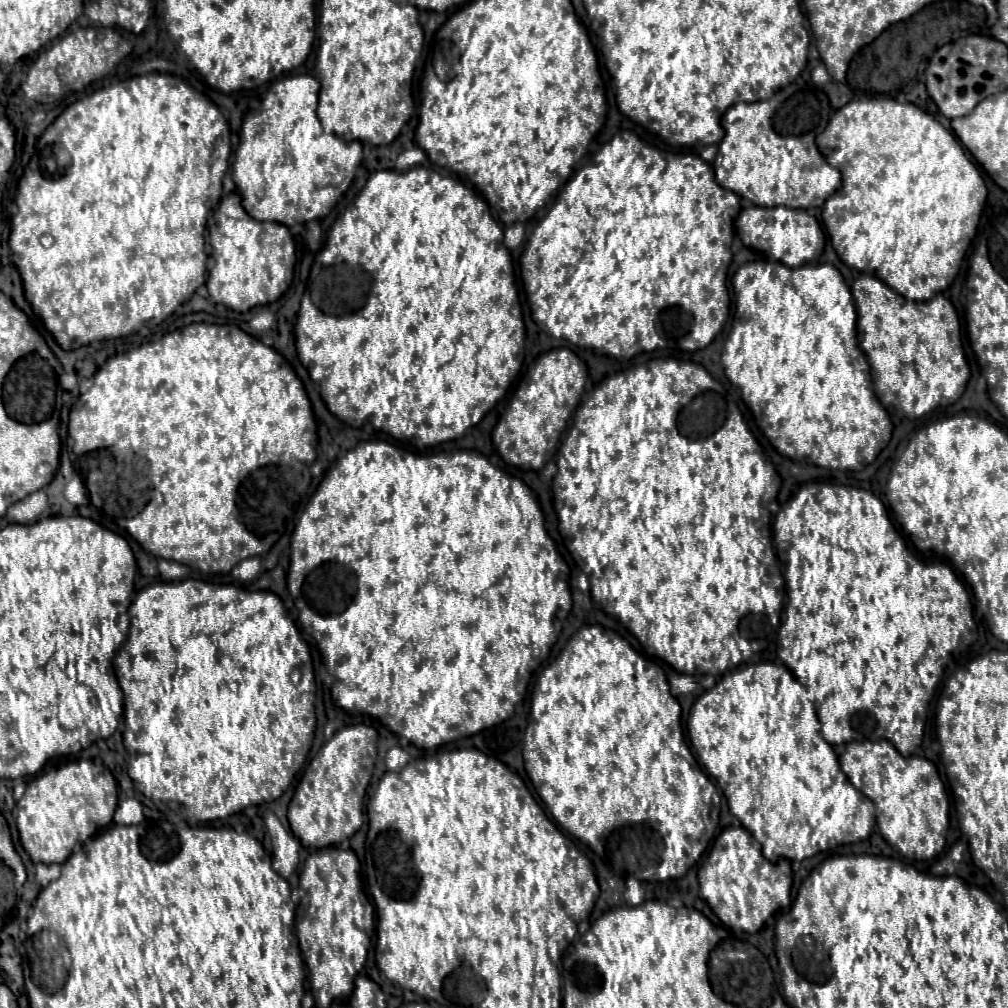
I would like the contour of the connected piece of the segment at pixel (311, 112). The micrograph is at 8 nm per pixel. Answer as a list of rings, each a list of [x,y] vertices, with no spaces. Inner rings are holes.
[[[285,75],[269,87],[258,109],[244,118],[240,143],[233,163],[233,179],[243,191],[243,197],[261,199],[261,213],[251,213],[259,221],[277,221],[287,227],[295,223],[309,223],[329,215],[337,200],[353,182],[355,171],[362,164],[363,145],[360,141],[345,141],[339,135],[325,133],[317,117],[319,81],[311,75]]]

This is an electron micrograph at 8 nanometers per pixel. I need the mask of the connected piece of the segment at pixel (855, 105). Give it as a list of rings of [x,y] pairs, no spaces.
[[[882,96],[857,98],[852,100],[851,103],[847,103],[843,109],[835,111],[828,124],[827,129],[833,131],[835,137],[837,137],[838,164],[845,165],[841,189],[837,193],[833,193],[823,207],[823,223],[825,223],[825,227],[831,235],[833,247],[839,253],[839,257],[849,267],[855,267],[859,271],[865,271],[865,273],[879,277],[883,283],[887,283],[891,289],[895,289],[897,293],[901,293],[903,297],[907,297],[911,301],[927,301],[927,299],[935,297],[937,293],[945,291],[953,283],[971,239],[974,239],[977,235],[980,217],[987,203],[987,185],[985,185],[983,175],[977,169],[975,161],[971,161],[971,157],[965,153],[965,149],[961,147],[961,143],[959,143],[959,139],[955,137],[953,131],[945,129],[935,117],[921,111],[913,103],[897,103],[895,99],[885,99]]]

